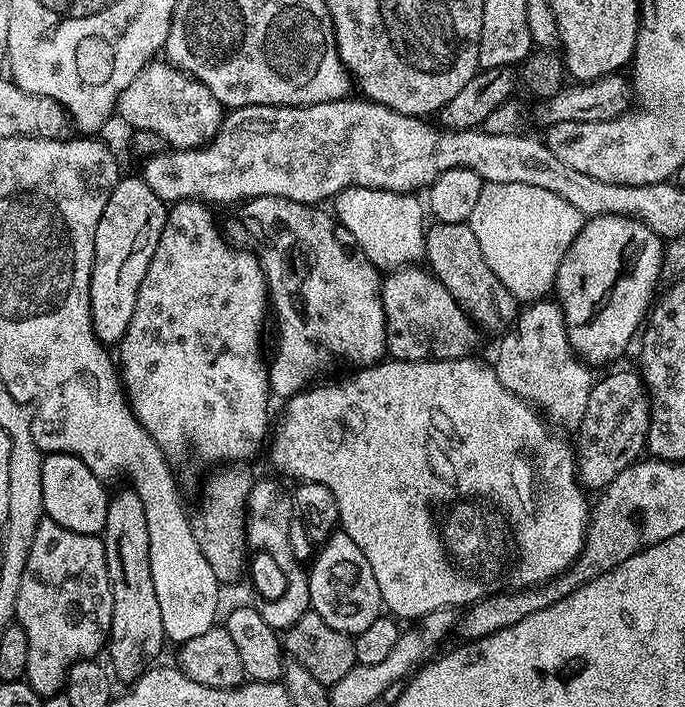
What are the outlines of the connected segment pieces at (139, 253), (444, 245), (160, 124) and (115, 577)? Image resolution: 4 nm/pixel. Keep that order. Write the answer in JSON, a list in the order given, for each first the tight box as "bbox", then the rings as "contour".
[{"bbox":[90,178,166,346],"contour":[[[143,178],[117,180],[110,194],[110,202],[106,202],[106,210],[102,210],[102,218],[98,218],[98,230],[94,234],[94,262],[90,278],[90,310],[94,322],[94,334],[105,346],[119,345],[122,329],[128,323],[128,315],[136,301],[136,291],[154,258],[154,250],[158,246],[160,232],[164,229],[166,204],[150,190]]]},{"bbox":[424,220,518,334],"contour":[[[449,220],[436,222],[427,229],[424,251],[430,271],[440,280],[452,297],[459,302],[464,311],[476,321],[485,333],[503,334],[516,322],[518,302],[514,294],[502,284],[498,274],[490,270],[486,257],[482,254],[482,246],[478,246],[478,238],[474,238],[471,223],[455,224]]]},{"bbox":[114,58,224,149],"contour":[[[156,58],[142,69],[130,86],[126,86],[126,90],[122,90],[114,108],[130,129],[154,131],[165,145],[177,149],[199,148],[213,140],[220,129],[224,107],[206,86],[163,59]]]},{"bbox":[102,487,166,682],"contour":[[[127,487],[111,493],[102,539],[112,591],[112,630],[106,656],[112,659],[110,668],[115,679],[131,682],[159,661],[156,659],[166,645],[166,637],[150,574],[150,530],[146,530],[144,503],[135,487]]]}]

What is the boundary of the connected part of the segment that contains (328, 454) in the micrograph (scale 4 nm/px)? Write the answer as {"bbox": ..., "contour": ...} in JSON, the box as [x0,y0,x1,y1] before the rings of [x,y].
{"bbox":[267,358,590,622],"contour":[[[465,358],[462,360],[393,360],[385,359],[378,364],[370,364],[361,367],[353,374],[349,380],[344,380],[341,384],[332,384],[329,388],[309,387],[303,392],[296,393],[287,401],[288,404],[284,408],[284,417],[280,420],[280,425],[275,425],[274,431],[270,436],[270,447],[267,449],[268,456],[272,459],[272,464],[280,472],[285,472],[288,476],[293,476],[293,481],[307,482],[309,484],[324,484],[334,494],[334,498],[338,502],[338,510],[340,511],[339,527],[350,537],[354,542],[354,546],[358,546],[358,550],[362,550],[362,554],[366,554],[366,562],[370,562],[370,570],[374,570],[374,578],[378,578],[378,590],[380,591],[380,599],[383,607],[387,609],[393,617],[399,618],[401,621],[412,620],[408,622],[419,621],[421,616],[430,614],[434,610],[442,610],[443,608],[456,608],[457,606],[467,606],[476,603],[477,600],[485,599],[501,590],[524,590],[529,586],[540,586],[551,576],[556,576],[559,572],[564,572],[568,568],[568,563],[575,561],[579,557],[583,546],[584,537],[588,531],[588,521],[590,519],[590,500],[587,500],[585,489],[582,487],[576,475],[576,462],[574,459],[573,449],[570,444],[567,444],[560,436],[555,436],[546,423],[545,417],[528,401],[523,400],[521,396],[516,396],[510,390],[506,390],[506,386],[502,386],[502,382],[498,382],[496,377],[495,367],[483,364],[477,358]]]}

